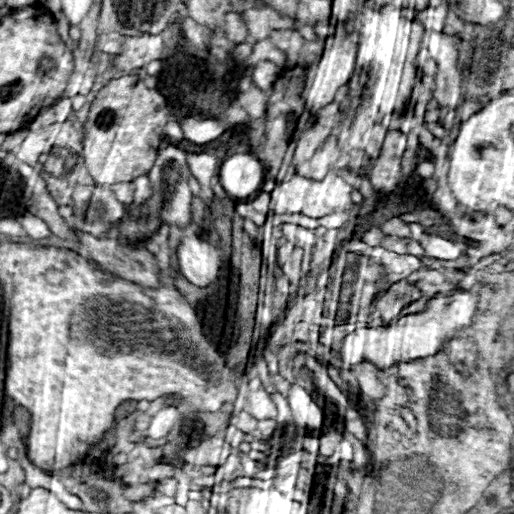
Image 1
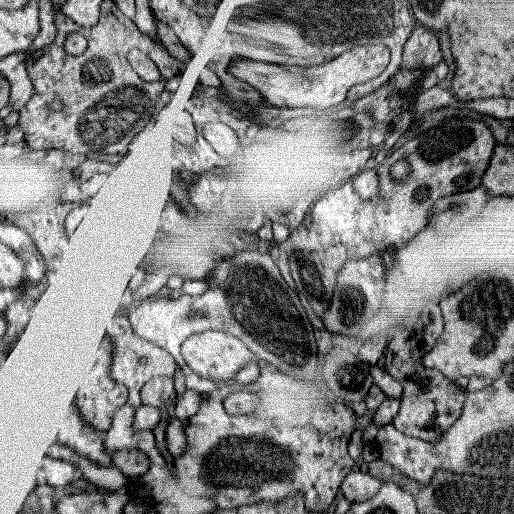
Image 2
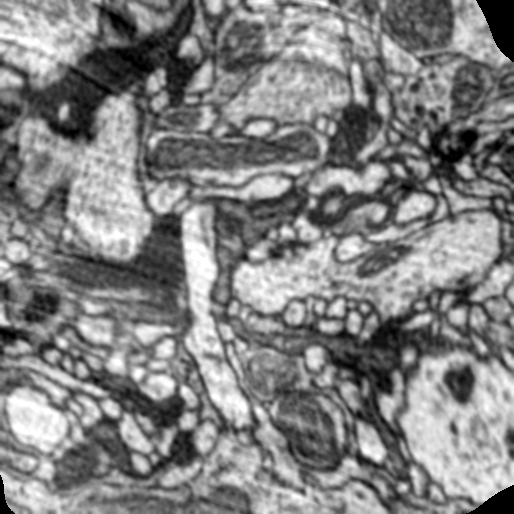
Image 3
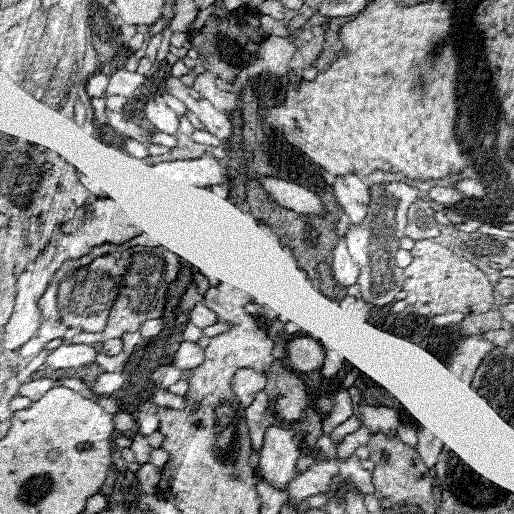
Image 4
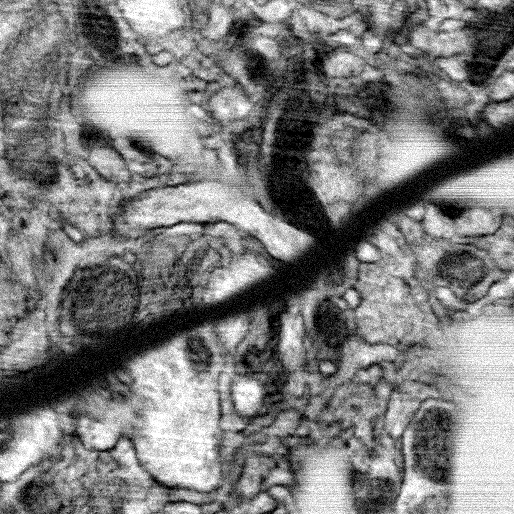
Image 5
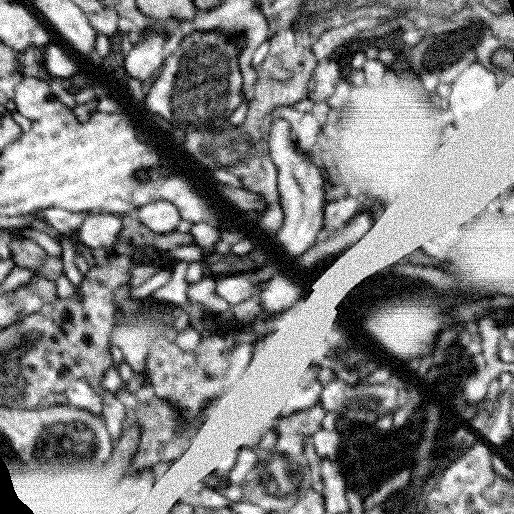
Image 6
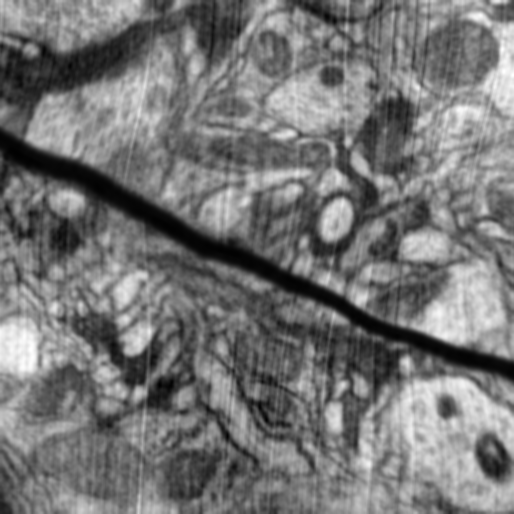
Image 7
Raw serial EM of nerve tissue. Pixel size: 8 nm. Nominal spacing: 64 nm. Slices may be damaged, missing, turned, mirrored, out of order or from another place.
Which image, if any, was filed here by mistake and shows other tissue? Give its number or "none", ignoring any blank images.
2

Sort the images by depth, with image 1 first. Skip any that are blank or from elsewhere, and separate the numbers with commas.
1, 7, 4, 3, 5, 6

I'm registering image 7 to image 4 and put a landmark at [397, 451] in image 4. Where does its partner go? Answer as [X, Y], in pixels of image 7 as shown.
[427, 135]

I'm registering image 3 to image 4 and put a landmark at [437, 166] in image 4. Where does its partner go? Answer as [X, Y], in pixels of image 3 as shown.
[138, 103]

